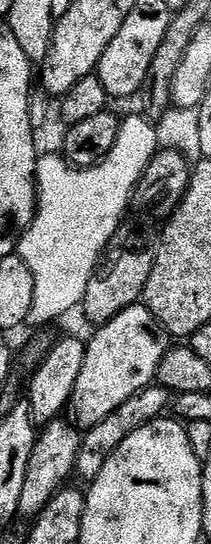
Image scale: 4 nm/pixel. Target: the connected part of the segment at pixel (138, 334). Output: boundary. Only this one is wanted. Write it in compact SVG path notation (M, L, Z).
M146 305L128 307L101 327L104 328L92 340L87 340L82 373L78 373L70 400L75 422L84 429L98 426L126 401L153 386L160 373L160 362L170 350L168 330Z

